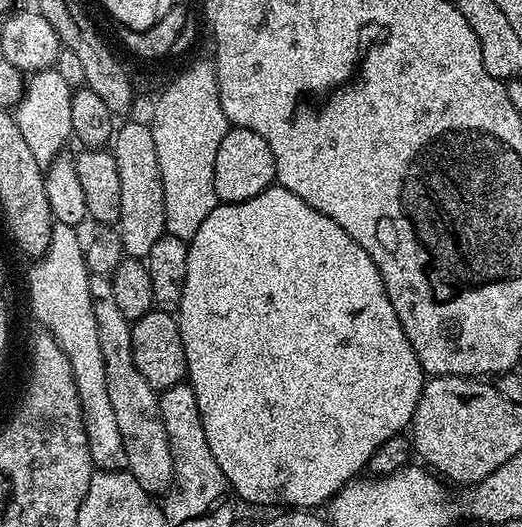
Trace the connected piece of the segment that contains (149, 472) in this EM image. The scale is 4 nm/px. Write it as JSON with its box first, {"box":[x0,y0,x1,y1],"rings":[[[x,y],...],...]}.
{"box":[88,274,172,497],"rings":[[[93,274],[88,280],[90,297],[94,305],[94,317],[98,321],[98,341],[102,345],[102,357],[106,369],[106,393],[110,393],[110,405],[114,409],[114,418],[118,420],[118,429],[122,433],[122,445],[126,445],[126,457],[128,458],[127,470],[132,472],[136,483],[142,485],[142,489],[153,497],[160,497],[172,486],[172,458],[168,448],[166,429],[162,425],[160,416],[160,397],[157,388],[151,387],[138,373],[138,365],[134,365],[134,353],[132,352],[132,323],[126,317],[122,317],[118,310],[118,304],[114,302],[114,289],[112,280],[107,274]]]}

